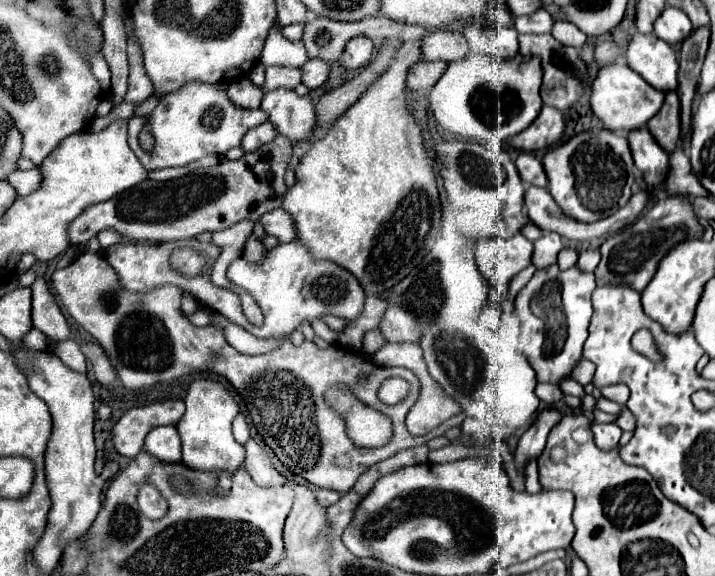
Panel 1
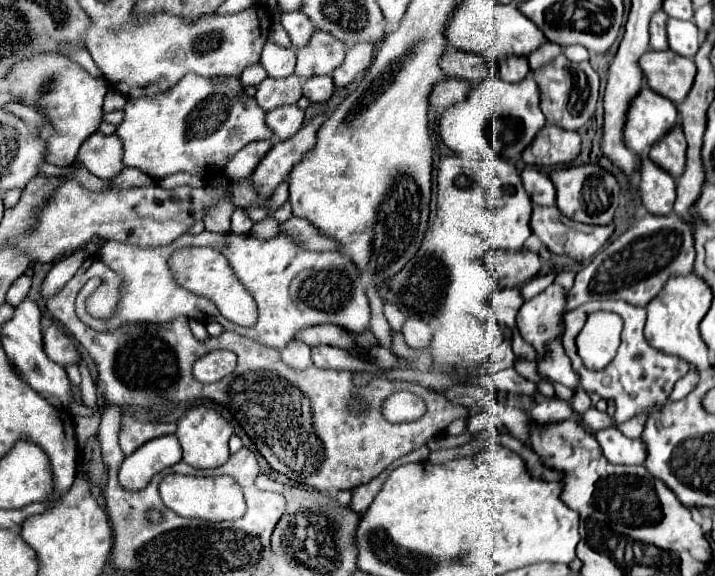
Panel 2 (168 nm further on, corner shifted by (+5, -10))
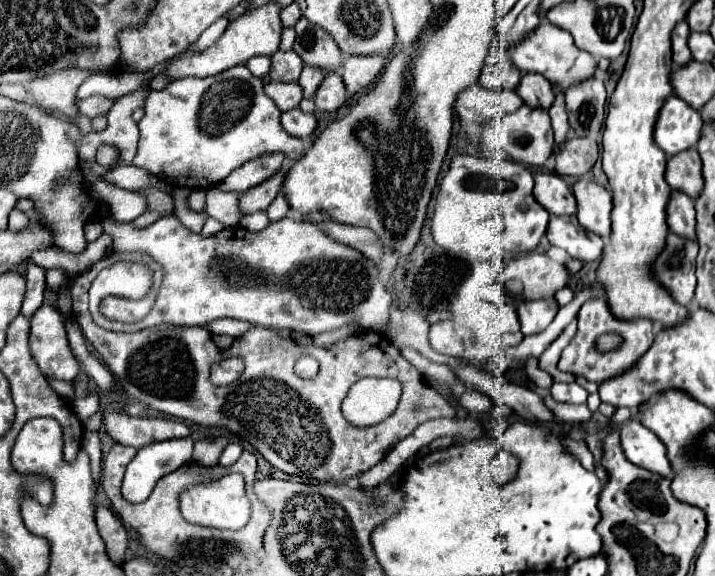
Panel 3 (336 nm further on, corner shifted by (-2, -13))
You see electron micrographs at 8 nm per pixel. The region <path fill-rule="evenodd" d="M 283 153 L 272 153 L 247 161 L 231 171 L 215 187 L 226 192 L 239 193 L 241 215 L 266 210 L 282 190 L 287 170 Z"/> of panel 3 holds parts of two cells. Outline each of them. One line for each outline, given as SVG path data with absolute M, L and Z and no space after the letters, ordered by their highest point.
M272 153L247 161L235 171L231 171L223 181L215 187L226 192L242 193L255 185L270 179L286 167L287 161L283 153Z
M283 167L279 173L276 173L270 179L240 193L238 206L241 209L241 215L266 210L281 193L286 170L287 167Z

